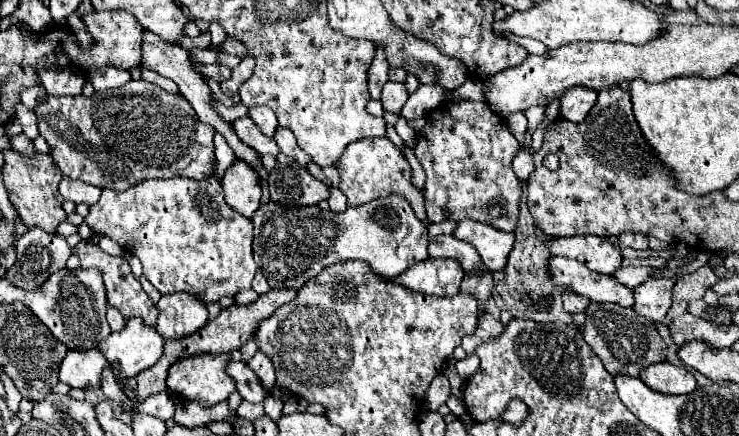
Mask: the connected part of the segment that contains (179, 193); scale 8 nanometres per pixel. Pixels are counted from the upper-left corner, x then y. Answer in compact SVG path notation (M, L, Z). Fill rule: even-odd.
M217 164L205 180L193 180L175 176L171 180L145 180L131 186L125 192L105 188L99 202L91 206L85 222L103 236L119 242L127 252L135 254L143 264L143 274L161 292L191 292L205 302L217 302L223 296L235 296L237 292L251 288L251 280L257 272L253 260L253 220L233 210L223 196Z

